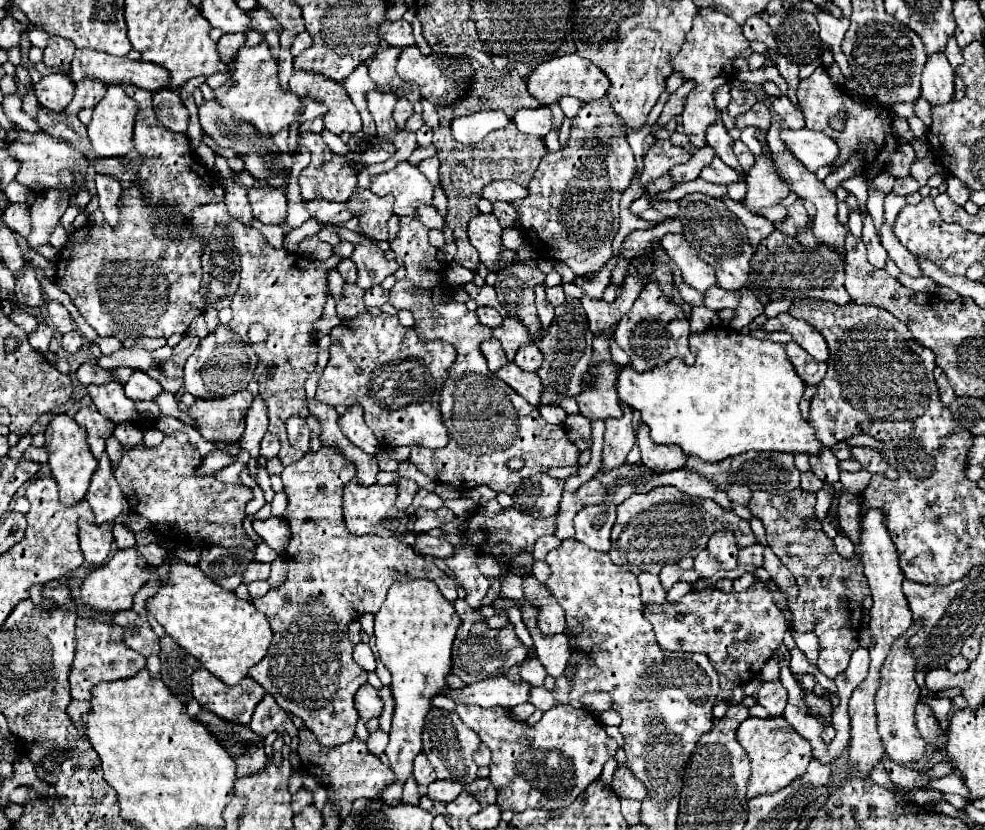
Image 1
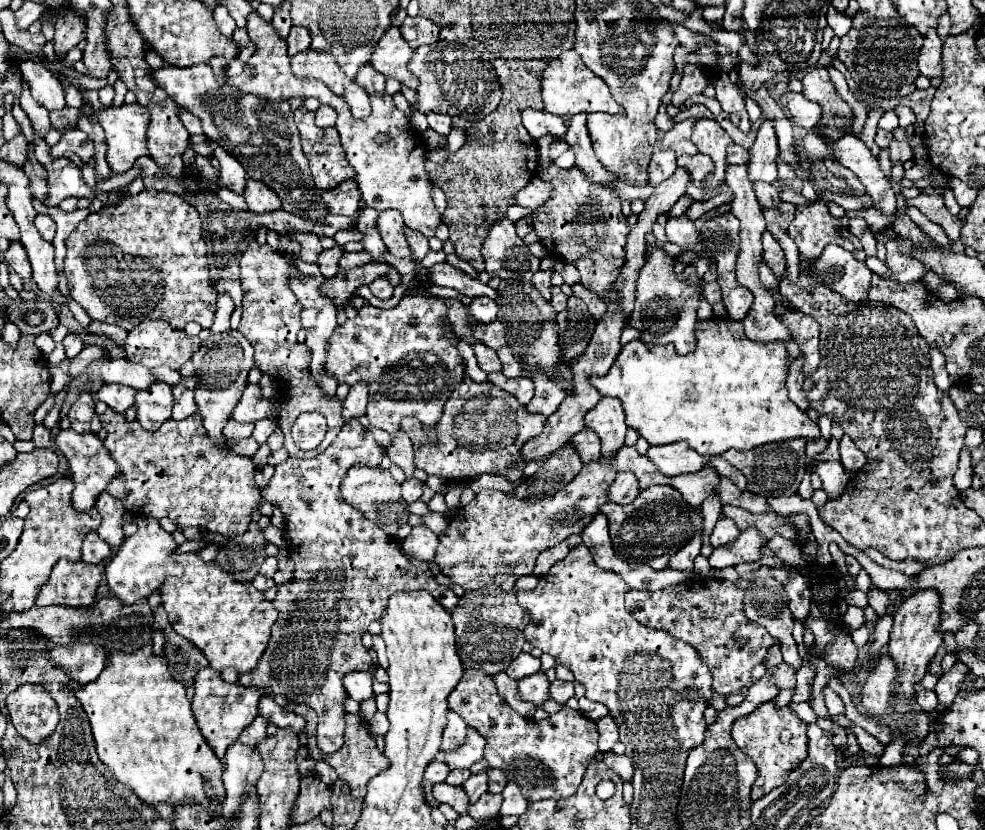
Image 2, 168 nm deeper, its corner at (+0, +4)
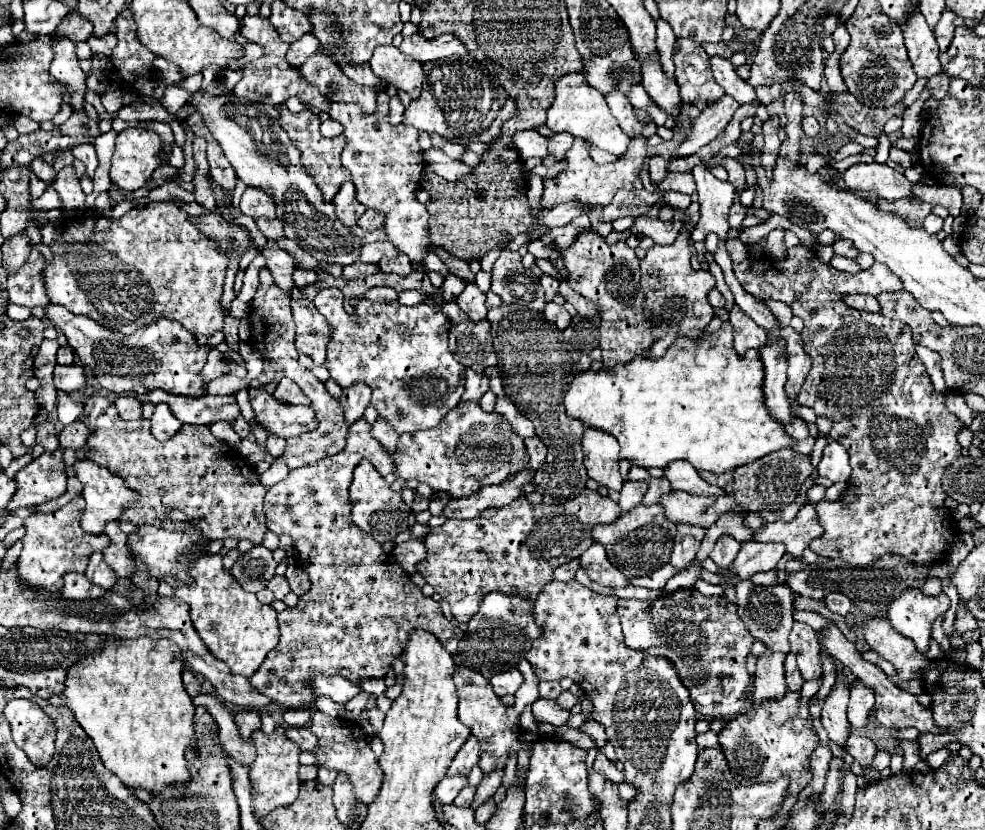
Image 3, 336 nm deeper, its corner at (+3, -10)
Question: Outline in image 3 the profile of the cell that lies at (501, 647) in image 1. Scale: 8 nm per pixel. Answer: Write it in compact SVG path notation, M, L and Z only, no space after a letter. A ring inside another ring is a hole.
M493 592L485 596L485 602L481 602L479 614L467 622L465 638L461 640L459 654L455 660L457 666L471 666L471 670L479 670L487 680L493 674L505 672L527 654L533 638L541 634L541 626L533 618L533 608L535 602L527 598L517 598L517 596L507 596L501 592Z

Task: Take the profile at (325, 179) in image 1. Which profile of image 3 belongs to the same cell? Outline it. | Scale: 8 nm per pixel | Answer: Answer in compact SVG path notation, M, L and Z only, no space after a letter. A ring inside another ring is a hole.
M285 106L279 110L279 120L281 120L281 128L289 134L289 140L297 146L297 150L301 152L301 166L315 178L317 186L321 188L323 196L325 196L325 202L331 202L335 198L335 194L339 192L341 184L345 180L351 180L351 174L349 170L343 168L341 164L341 152L347 144L347 138L341 134L341 136L335 136L335 138L323 138L321 132L319 132L319 116L315 116L311 110L301 110L299 114L293 114L289 112Z

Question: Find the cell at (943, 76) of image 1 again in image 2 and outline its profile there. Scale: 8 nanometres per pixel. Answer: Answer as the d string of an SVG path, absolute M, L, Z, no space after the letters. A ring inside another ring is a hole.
M936 30L928 32L928 36L924 38L924 46L922 46L920 56L918 56L918 66L920 66L920 72L930 80L944 76L942 42L940 42Z

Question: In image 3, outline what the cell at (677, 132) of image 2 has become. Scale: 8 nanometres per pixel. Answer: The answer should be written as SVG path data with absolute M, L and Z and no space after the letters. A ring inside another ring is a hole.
M717 100L715 104L707 106L701 112L701 116L695 118L687 140L679 146L677 156L691 156L701 146L715 140L723 132L723 128L731 122L737 108L739 108L739 102L735 102L735 100Z

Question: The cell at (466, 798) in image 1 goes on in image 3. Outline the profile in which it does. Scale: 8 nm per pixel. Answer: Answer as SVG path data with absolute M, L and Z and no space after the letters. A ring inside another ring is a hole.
M493 770L493 772L483 776L481 784L477 786L477 794L475 794L475 800L473 800L473 810L477 806L481 806L483 802L487 802L497 792L497 788L501 786L501 778L503 778L503 770Z

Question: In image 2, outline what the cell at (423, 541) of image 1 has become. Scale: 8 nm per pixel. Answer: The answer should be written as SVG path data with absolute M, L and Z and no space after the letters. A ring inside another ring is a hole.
M416 526L416 528L412 528L410 536L404 540L402 552L410 558L430 562L430 560L434 560L436 546L438 546L438 536L426 526Z

